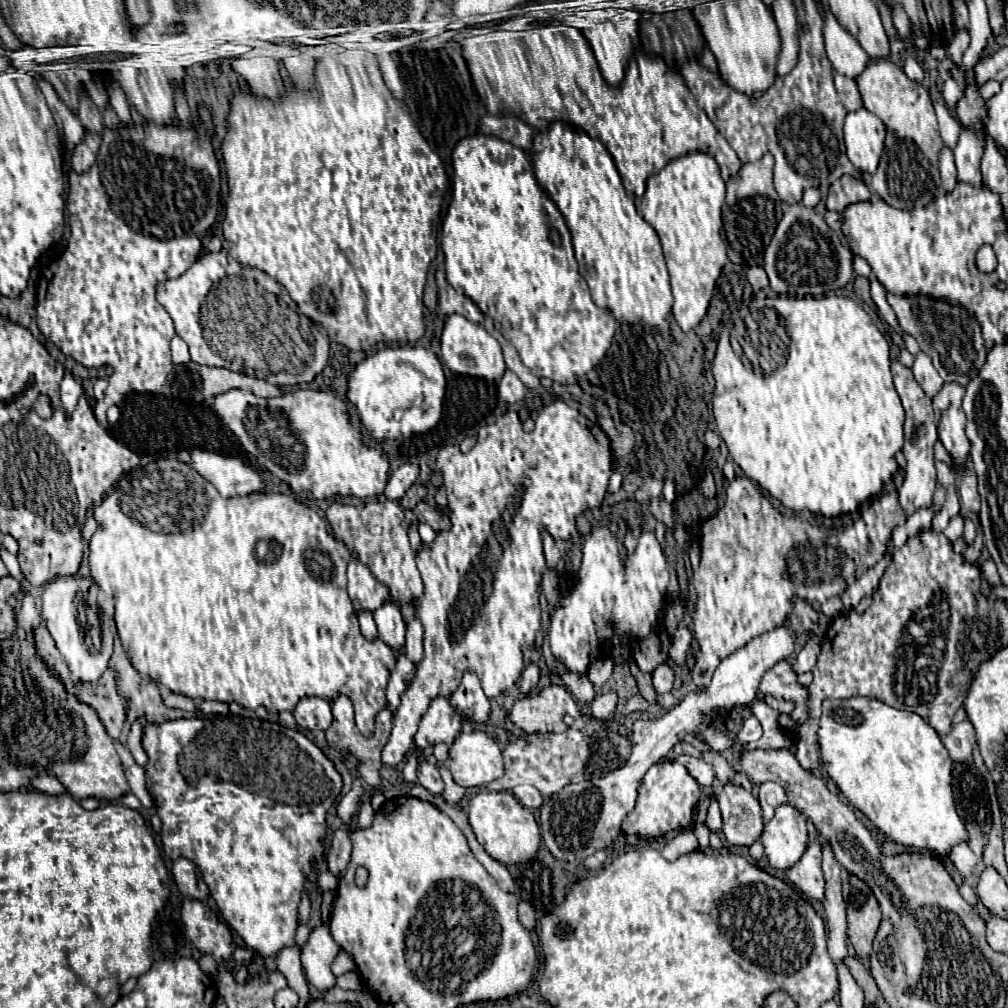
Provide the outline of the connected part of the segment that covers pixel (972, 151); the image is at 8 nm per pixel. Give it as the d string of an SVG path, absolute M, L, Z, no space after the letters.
M961 130L959 142L953 154L955 154L955 166L957 166L957 180L969 182L971 186L981 186L979 162L983 154L983 140L971 130Z

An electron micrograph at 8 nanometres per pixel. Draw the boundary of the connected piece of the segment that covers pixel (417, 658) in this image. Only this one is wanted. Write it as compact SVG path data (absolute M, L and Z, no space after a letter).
M417 616L407 624L405 652L407 652L407 658L409 658L415 666L417 666L417 662L421 662L421 658L423 658L423 626L421 626L421 620L419 620Z

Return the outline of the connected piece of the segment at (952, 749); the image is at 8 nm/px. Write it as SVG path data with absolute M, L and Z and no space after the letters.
M969 720L959 722L953 726L953 730L943 738L943 744L949 752L949 756L955 762L965 762L971 758L971 750L975 744L975 730Z

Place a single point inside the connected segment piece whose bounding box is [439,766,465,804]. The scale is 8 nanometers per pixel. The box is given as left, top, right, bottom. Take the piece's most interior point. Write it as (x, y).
(452, 793)

